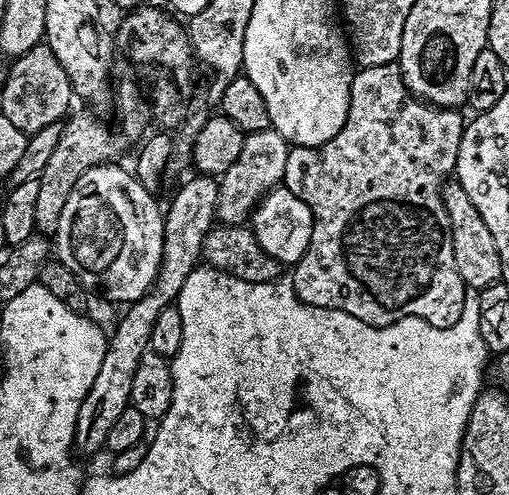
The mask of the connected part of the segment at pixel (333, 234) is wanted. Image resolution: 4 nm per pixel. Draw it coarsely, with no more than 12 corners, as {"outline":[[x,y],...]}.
{"outline":[[359,68],[344,127],[295,145],[304,303],[452,327],[442,186],[464,117]]}

